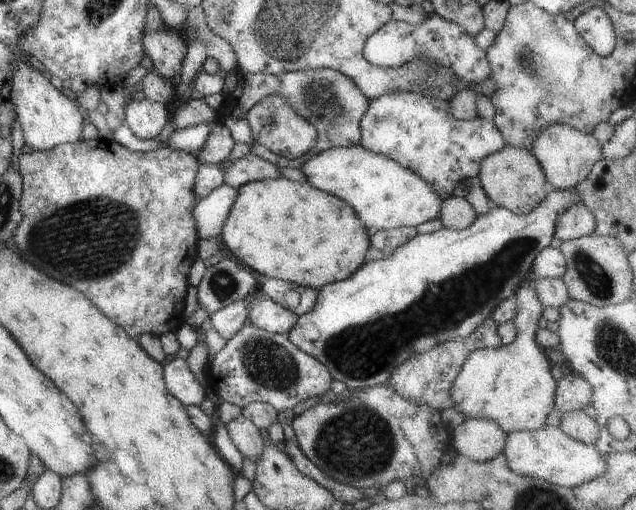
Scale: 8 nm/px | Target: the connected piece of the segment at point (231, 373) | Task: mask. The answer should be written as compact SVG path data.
M248 322L226 341L222 350L208 358L206 379L222 401L240 408L255 401L272 406L277 412L324 395L333 381L330 372L312 356L295 348L286 334L268 333Z

